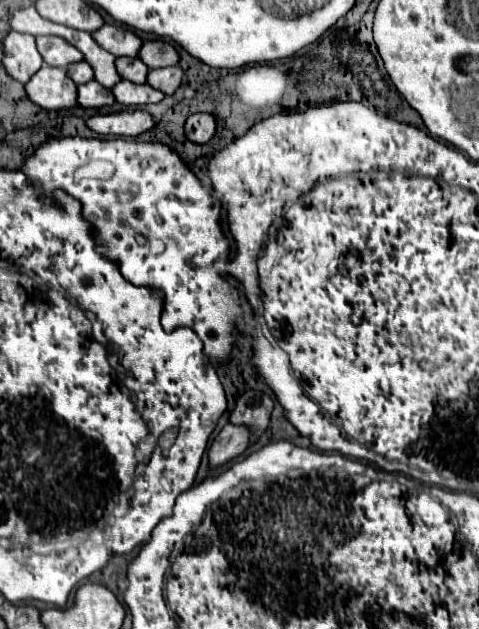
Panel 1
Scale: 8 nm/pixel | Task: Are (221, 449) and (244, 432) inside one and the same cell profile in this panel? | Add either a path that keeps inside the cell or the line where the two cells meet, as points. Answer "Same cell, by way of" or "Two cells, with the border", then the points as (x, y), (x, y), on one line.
Same cell, by way of (223, 450)

